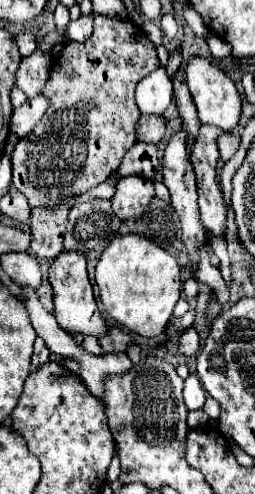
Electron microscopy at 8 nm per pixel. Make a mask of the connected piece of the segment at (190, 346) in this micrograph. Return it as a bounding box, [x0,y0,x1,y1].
[180,328,200,358]

